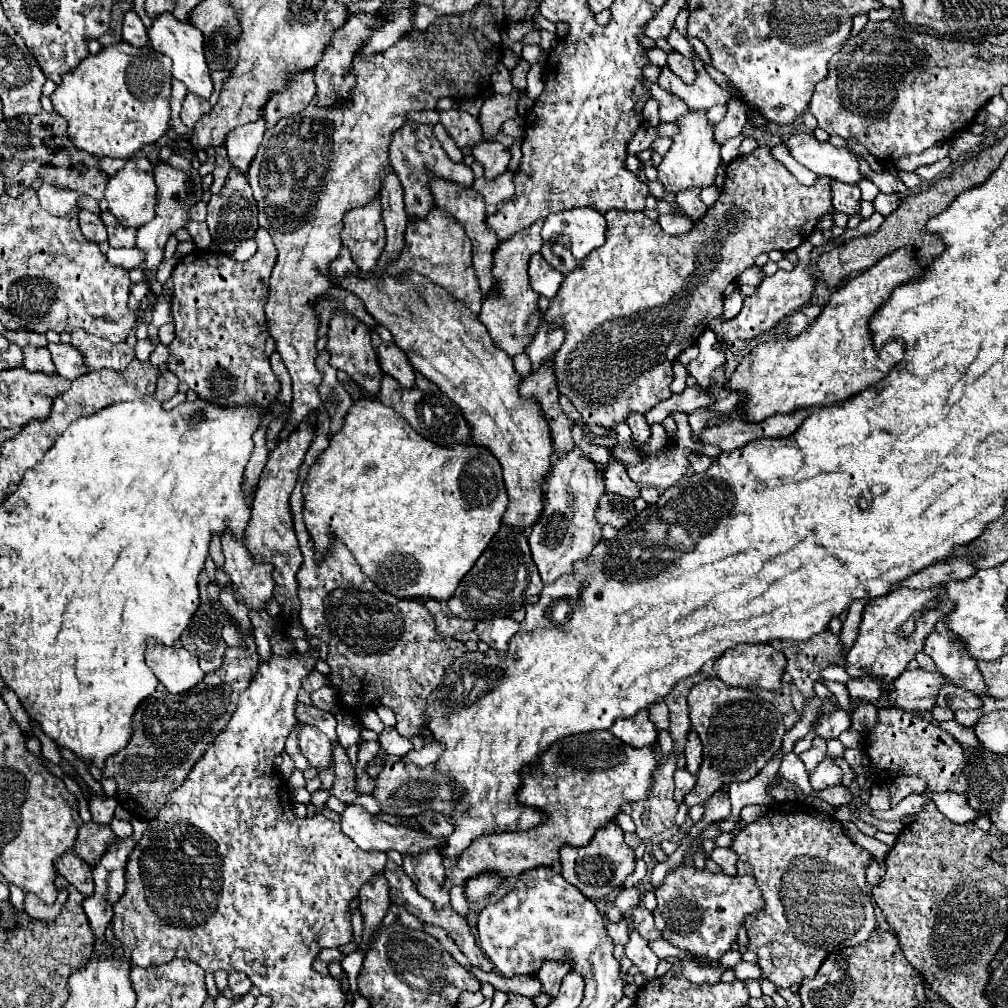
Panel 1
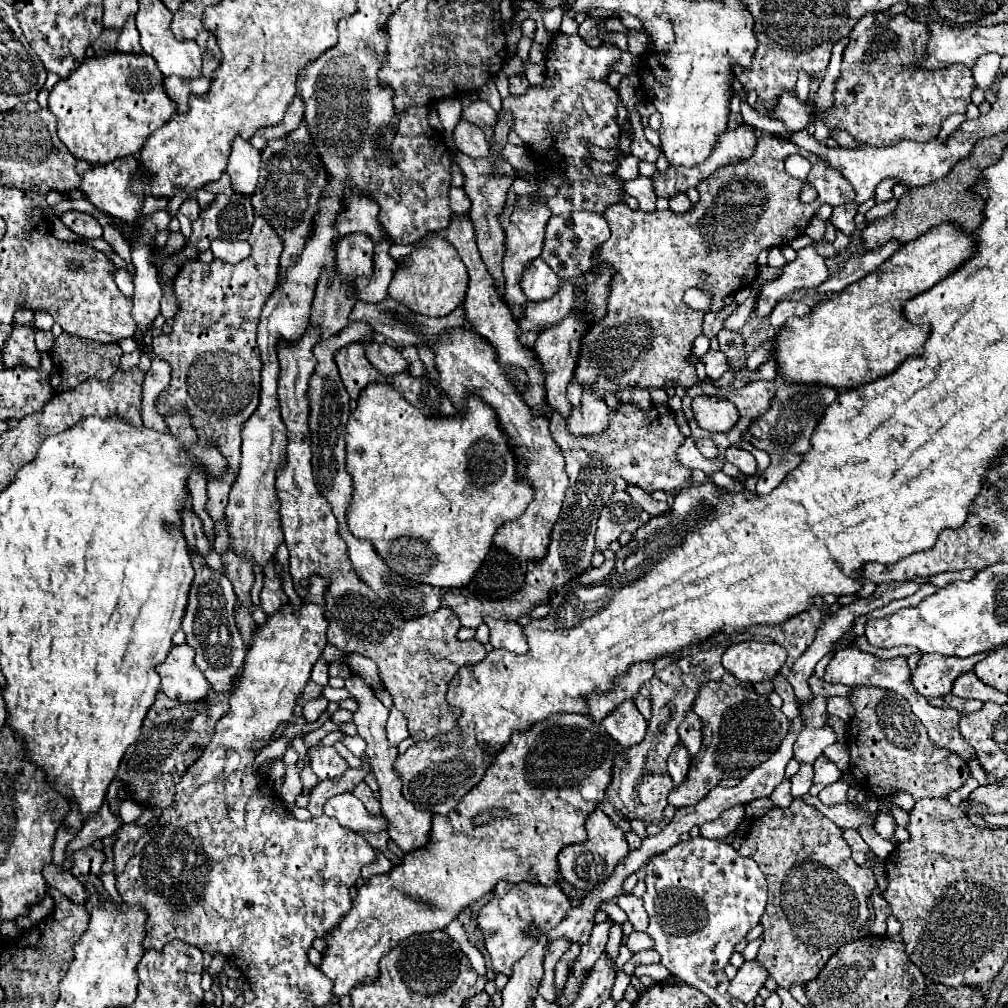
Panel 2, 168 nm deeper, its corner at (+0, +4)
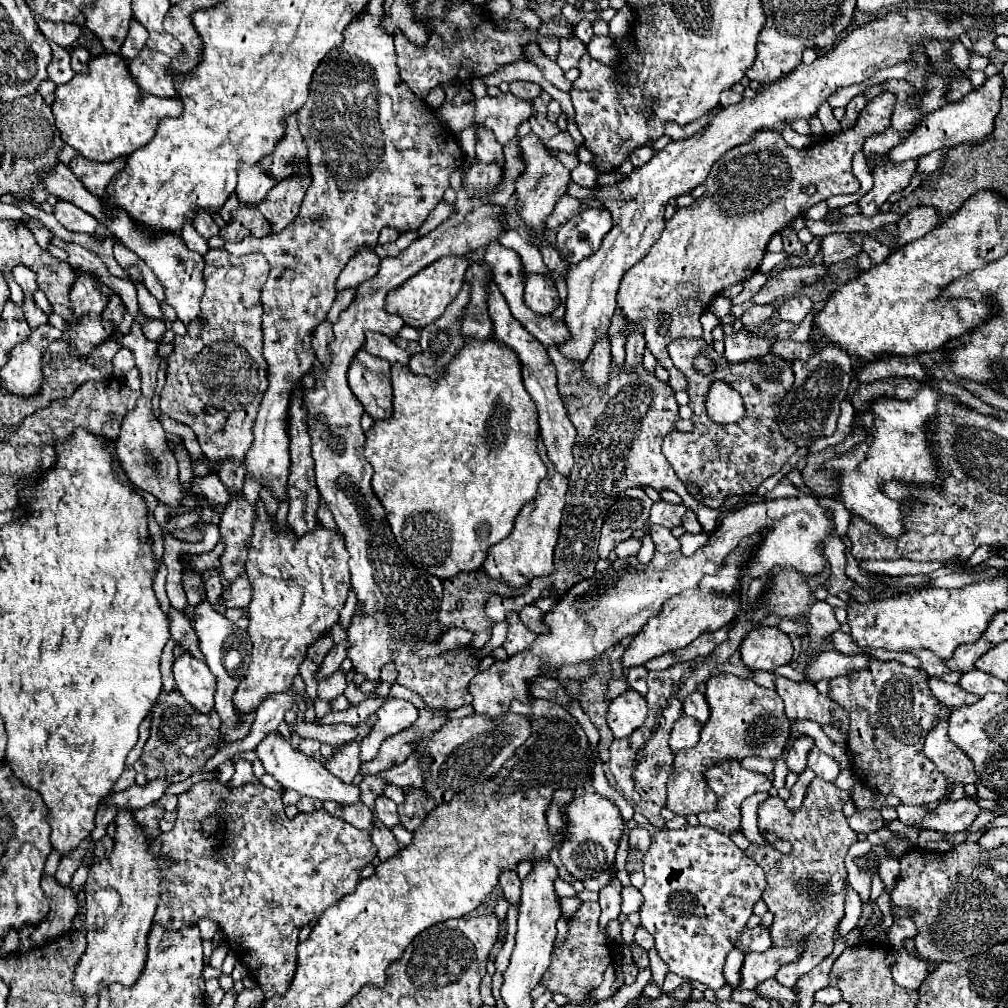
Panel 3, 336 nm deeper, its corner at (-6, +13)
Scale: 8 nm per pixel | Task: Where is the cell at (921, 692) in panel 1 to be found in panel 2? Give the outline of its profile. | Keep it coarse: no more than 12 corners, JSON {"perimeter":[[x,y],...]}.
{"perimeter":[[922,654],[912,684],[926,696],[946,696],[954,680],[986,654],[948,658]]}

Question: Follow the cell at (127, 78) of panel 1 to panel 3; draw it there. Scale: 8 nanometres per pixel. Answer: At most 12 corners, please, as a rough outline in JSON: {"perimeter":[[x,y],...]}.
{"perimeter":[[122,55],[56,87],[66,145],[112,161],[182,101],[146,93]]}

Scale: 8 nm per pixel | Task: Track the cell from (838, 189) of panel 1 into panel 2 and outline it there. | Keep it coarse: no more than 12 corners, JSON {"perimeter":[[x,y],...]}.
{"perimeter":[[856,202],[836,206],[830,222],[852,236],[856,230]]}

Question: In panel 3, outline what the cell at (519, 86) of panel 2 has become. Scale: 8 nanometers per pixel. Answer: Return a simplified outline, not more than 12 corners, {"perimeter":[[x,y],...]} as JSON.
{"perimeter":[[512,81],[510,91],[520,99],[534,99],[540,85]]}

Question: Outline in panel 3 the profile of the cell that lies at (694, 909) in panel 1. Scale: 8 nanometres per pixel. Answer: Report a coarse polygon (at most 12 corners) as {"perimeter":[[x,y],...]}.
{"perimeter":[[710,827],[644,855],[642,927],[712,991],[766,877]]}

